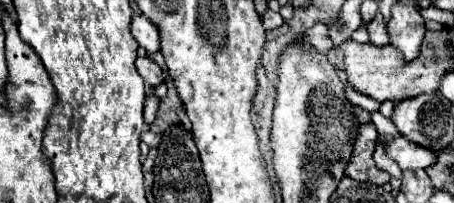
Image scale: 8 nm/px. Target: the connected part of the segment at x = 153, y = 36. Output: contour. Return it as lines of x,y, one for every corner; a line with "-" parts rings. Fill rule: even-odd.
134,16
130,28
132,28
132,36
136,38
136,42
138,42
148,54
160,50
160,36
158,36
156,26
154,26
150,20
146,20
144,16

